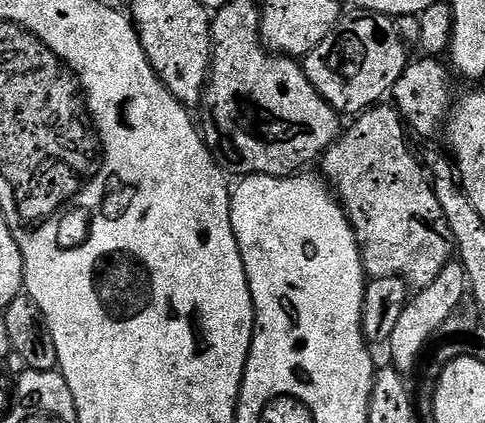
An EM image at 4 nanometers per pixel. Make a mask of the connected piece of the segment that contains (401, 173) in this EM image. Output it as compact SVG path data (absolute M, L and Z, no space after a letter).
M375 105L351 123L354 124L347 131L345 128L321 156L320 171L336 192L354 227L354 236L362 254L362 267L370 279L396 277L414 289L432 285L432 281L440 277L440 269L451 262L456 244L450 232L450 222L444 217L444 209L440 209L440 201L436 201L434 186L423 160L419 156L417 159L413 149L406 144L408 128L398 114L398 108L393 105Z

